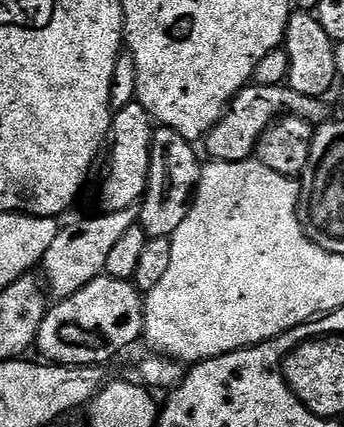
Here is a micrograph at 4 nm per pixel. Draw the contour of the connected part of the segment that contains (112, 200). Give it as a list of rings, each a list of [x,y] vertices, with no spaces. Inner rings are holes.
[[[131,103],[126,108],[116,109],[111,129],[111,148],[113,144],[113,165],[105,180],[105,212],[123,212],[142,203],[149,186],[151,170],[151,150],[155,121],[149,111],[139,103]]]

